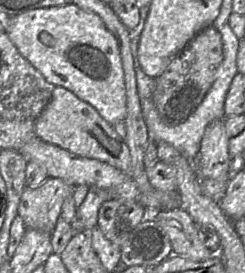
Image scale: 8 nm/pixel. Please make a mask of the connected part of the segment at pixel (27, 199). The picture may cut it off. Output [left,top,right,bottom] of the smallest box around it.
[18,177,73,233]

